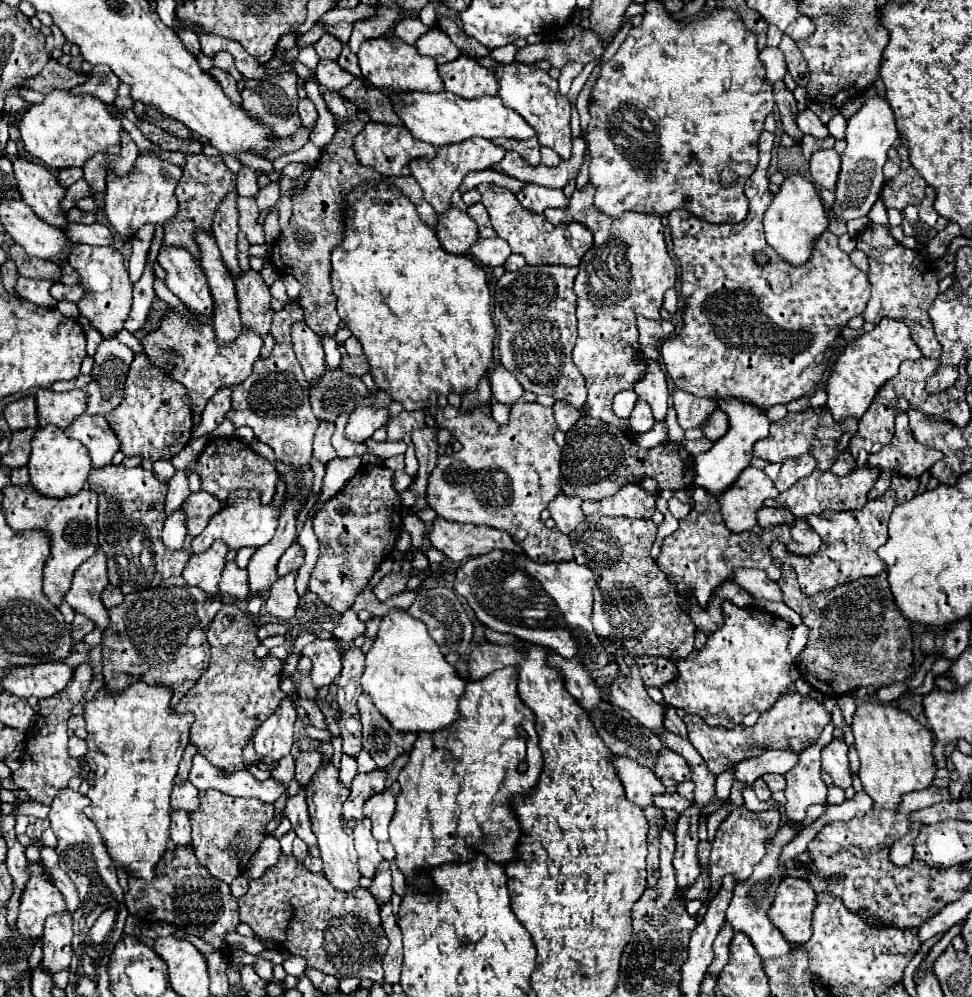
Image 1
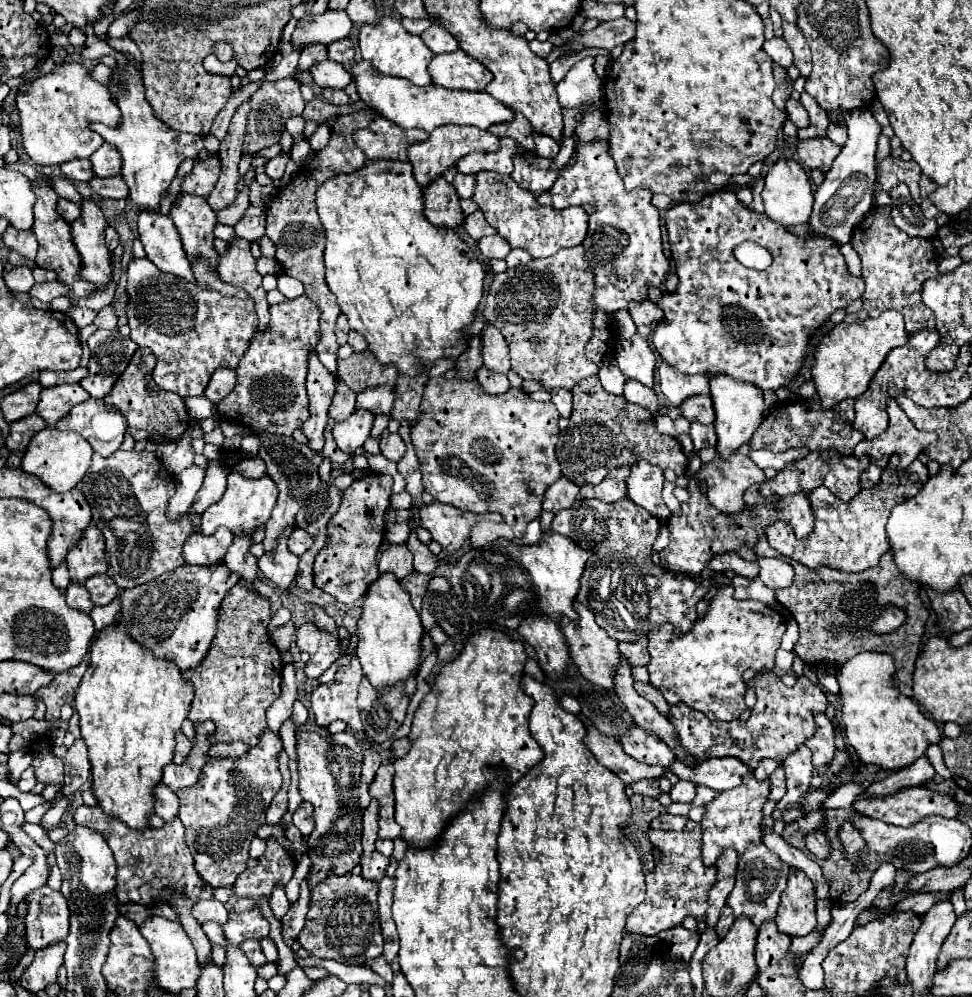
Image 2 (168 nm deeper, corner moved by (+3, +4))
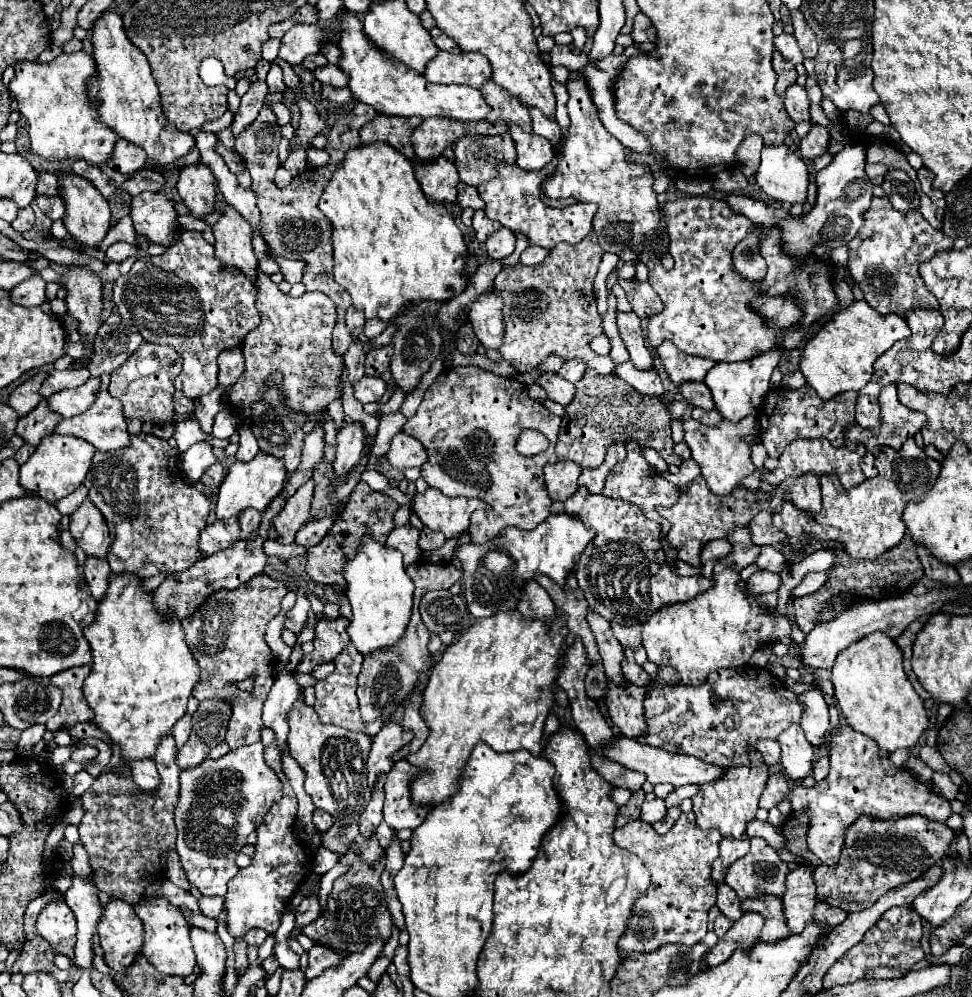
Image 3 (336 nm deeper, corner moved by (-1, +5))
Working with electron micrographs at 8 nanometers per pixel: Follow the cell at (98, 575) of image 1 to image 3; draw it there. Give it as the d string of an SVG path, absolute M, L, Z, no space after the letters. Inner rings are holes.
M84 499L84 503L72 513L70 533L76 539L78 547L84 549L88 557L106 559L106 551L112 543L110 531L104 521L104 515L98 513L90 499Z

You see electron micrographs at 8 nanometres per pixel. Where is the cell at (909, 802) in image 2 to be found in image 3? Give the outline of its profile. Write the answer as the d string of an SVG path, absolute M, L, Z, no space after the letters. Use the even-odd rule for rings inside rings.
M848 725L834 727L830 745L830 773L814 787L806 789L796 785L790 793L790 803L794 811L806 811L810 819L808 827L808 849L826 865L836 865L840 851L844 847L846 829L862 815L876 819L888 817L908 817L910 813L920 813L930 821L946 821L952 815L950 801L944 795L934 793L916 777L912 777L904 767L890 763L888 753L854 731Z

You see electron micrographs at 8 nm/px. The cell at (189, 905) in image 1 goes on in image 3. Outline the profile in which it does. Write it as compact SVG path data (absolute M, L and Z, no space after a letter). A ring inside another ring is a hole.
M164 737L156 749L156 767L160 773L160 787L154 793L142 793L134 781L114 773L102 773L94 785L80 795L84 817L78 825L80 841L84 843L90 865L96 873L100 891L126 903L138 903L144 897L146 885L158 881L158 873L144 869L164 869L164 853L176 847L174 809L180 795L174 739Z

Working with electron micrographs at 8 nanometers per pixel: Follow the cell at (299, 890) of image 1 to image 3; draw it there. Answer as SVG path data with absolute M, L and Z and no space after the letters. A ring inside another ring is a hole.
M384 861L378 865L364 865L356 863L346 875L340 875L334 881L334 887L328 895L328 905L326 911L312 923L302 929L306 937L310 937L314 943L326 945L334 951L344 951L344 953L360 953L360 949L368 947L368 941L380 939L388 943L390 931L392 931L392 921L388 915L386 907L386 897L384 889L380 883L380 873L384 869Z

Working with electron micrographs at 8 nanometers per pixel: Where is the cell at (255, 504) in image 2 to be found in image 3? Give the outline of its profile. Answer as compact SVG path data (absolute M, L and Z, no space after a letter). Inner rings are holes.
M258 453L250 463L240 463L236 461L228 473L226 473L226 479L222 481L220 485L220 491L218 491L218 503L216 503L216 517L218 519L232 519L232 517L240 517L240 513L248 507L254 507L258 509L260 513L272 503L272 499L280 493L282 485L284 485L284 479L286 479L286 469L284 469L284 463L272 455L266 455L266 453Z

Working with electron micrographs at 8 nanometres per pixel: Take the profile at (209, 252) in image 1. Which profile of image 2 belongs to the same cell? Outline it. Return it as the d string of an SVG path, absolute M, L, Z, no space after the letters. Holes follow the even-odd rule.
M180 192L180 194L176 196L172 208L170 208L170 218L174 220L176 228L180 230L182 244L184 244L184 250L186 250L186 254L188 254L188 260L190 260L190 262L196 262L198 258L204 258L212 268L216 268L216 258L218 258L218 254L216 254L216 250L212 248L216 212L208 206L206 198Z

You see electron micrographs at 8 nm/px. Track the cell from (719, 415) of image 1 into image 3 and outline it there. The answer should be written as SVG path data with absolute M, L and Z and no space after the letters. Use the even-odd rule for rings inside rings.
M688 381L688 383L680 385L680 393L694 407L702 407L706 411L714 409L714 401L712 401L712 395L710 395L710 389L706 387L706 383Z

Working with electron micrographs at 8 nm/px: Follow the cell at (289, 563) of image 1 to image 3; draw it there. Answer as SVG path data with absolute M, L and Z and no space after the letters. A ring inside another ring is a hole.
M326 517L326 519L320 519L320 521L308 521L298 533L296 533L296 545L304 547L304 549L310 549L312 545L318 545L324 535L328 533L328 529L332 527L336 517Z

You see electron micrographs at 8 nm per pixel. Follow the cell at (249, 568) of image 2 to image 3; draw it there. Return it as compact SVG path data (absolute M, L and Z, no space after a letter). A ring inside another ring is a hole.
M246 509L246 513L242 513L240 517L240 527L254 531L260 527L260 519L262 519L262 513L258 513L256 509Z

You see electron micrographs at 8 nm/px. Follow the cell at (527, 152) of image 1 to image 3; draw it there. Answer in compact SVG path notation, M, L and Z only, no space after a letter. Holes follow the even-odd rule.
M488 81L480 93L484 95L486 103L492 109L492 113L488 115L488 121L504 121L504 123L514 123L520 129L524 129L526 133L532 131L532 119L528 115L528 109L520 105L520 101L516 97L512 97L506 89L498 87L494 81Z

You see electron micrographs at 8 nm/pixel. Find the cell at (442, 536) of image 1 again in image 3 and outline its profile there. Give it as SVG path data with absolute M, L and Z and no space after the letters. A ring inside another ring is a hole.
M428 487L428 491L422 495L418 493L412 503L412 509L424 527L444 533L446 539L464 533L468 529L470 515L480 508L487 509L486 503L480 499L450 499L432 487Z

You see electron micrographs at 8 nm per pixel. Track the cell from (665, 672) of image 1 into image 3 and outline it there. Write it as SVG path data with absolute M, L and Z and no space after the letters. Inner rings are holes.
M612 623L612 629L614 629L614 637L628 649L636 651L642 647L642 637L640 637L640 625L636 627L622 627L618 623Z

